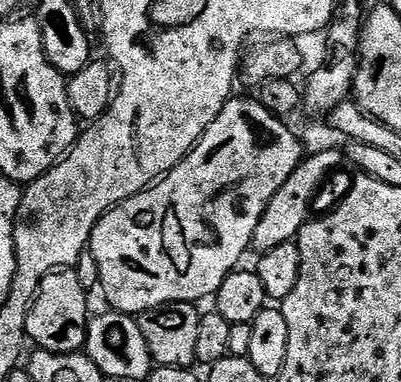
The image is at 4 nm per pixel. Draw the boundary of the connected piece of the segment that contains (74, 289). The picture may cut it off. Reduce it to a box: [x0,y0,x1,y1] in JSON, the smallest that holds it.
[26,268,89,354]

